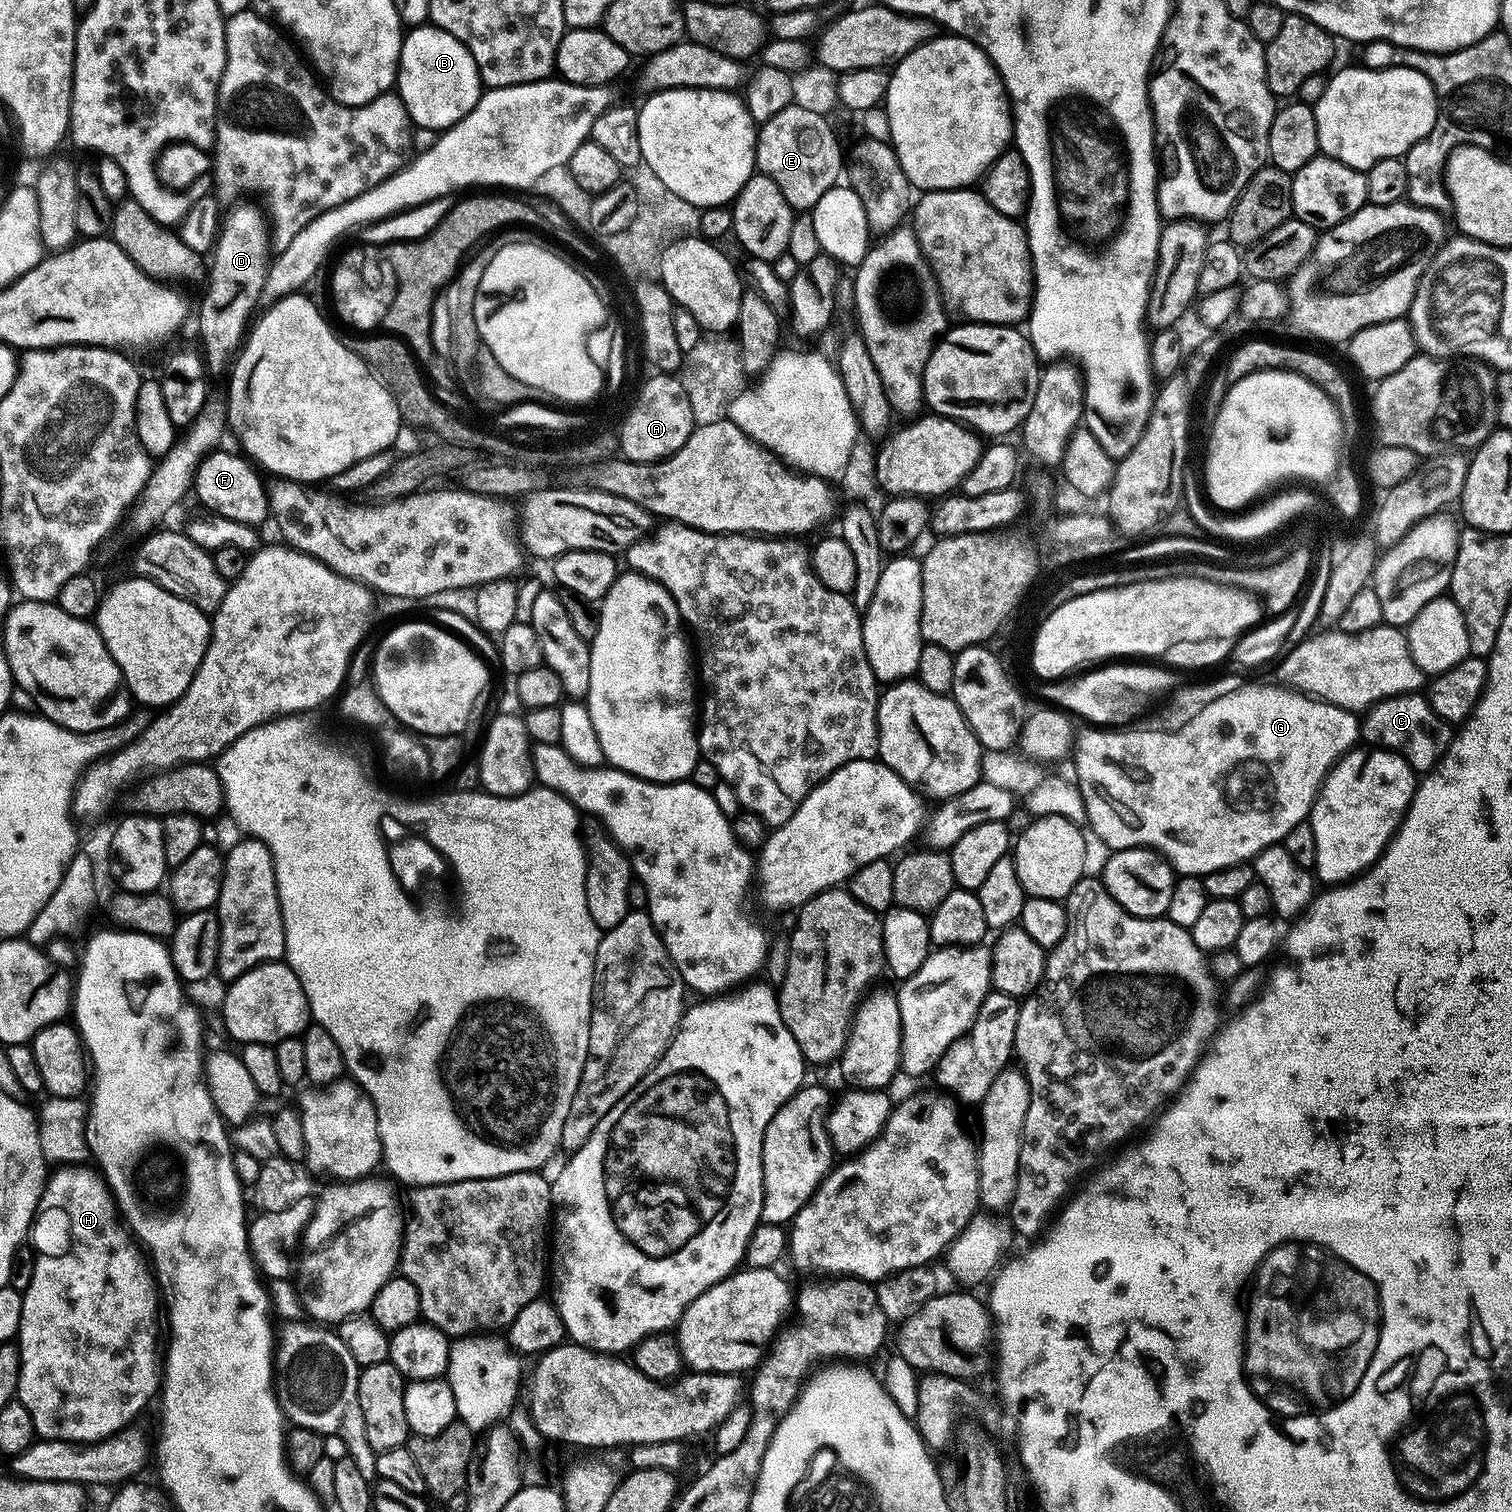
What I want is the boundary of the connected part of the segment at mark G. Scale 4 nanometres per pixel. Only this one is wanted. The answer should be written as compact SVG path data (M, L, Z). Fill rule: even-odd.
M1271 682L1272 684L1244 684L1241 688L1236 688L1233 692L1228 690L1221 691L1220 697L1217 698L1216 704L1212 704L1212 708L1204 708L1204 712L1200 712L1200 716L1196 716L1196 720L1192 720L1192 724L1188 724L1188 728L1184 728L1184 732L1176 732L1176 736L1148 736L1148 732L1132 732L1132 736L1096 736L1096 732L1081 731L1074 740L1074 757L1076 756L1076 776L1074 775L1075 783L1080 789L1084 805L1086 806L1086 814L1088 815L1086 824L1087 827L1092 827L1092 832L1108 847L1108 850L1119 850L1122 848L1155 848L1164 858L1172 865L1173 869L1180 876L1199 876L1203 878L1206 874L1210 874L1214 870L1222 870L1226 866L1234 866L1251 861L1262 850L1266 850L1272 844L1278 844L1283 841L1286 834L1290 834L1290 830L1294 830L1294 826L1305 823L1309 819L1312 811L1312 804L1316 800L1316 796L1320 793L1320 786L1324 779L1328 777L1328 771L1332 769L1340 757L1345 756L1347 752L1352 751L1357 747L1358 741L1361 739L1360 725L1361 717L1355 712L1348 711L1347 708L1339 708L1333 704L1328 704L1324 700L1317 700L1305 693L1294 692L1290 688L1281 686L1279 683Z

